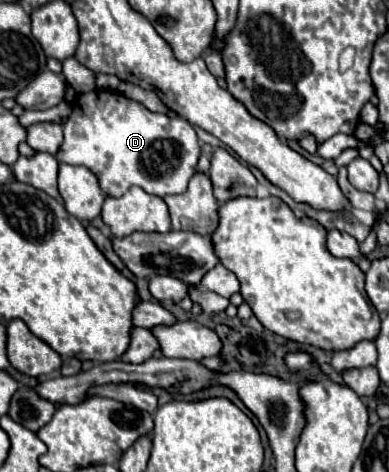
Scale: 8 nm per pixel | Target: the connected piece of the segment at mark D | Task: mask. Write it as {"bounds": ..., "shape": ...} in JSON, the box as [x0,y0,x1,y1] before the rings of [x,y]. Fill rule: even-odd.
{"bounds":[57,89,201,197],"shape":[[[95,89],[89,93],[77,95],[73,103],[73,111],[69,119],[63,123],[63,133],[65,133],[65,141],[57,153],[57,159],[61,163],[83,165],[91,169],[97,175],[103,193],[111,197],[121,197],[131,187],[141,187],[147,193],[153,193],[159,197],[165,197],[171,193],[183,193],[189,185],[189,179],[197,171],[197,159],[201,155],[195,129],[191,127],[189,121],[181,117],[167,117],[163,113],[153,113],[137,101],[117,91],[105,91],[105,89]]]}

